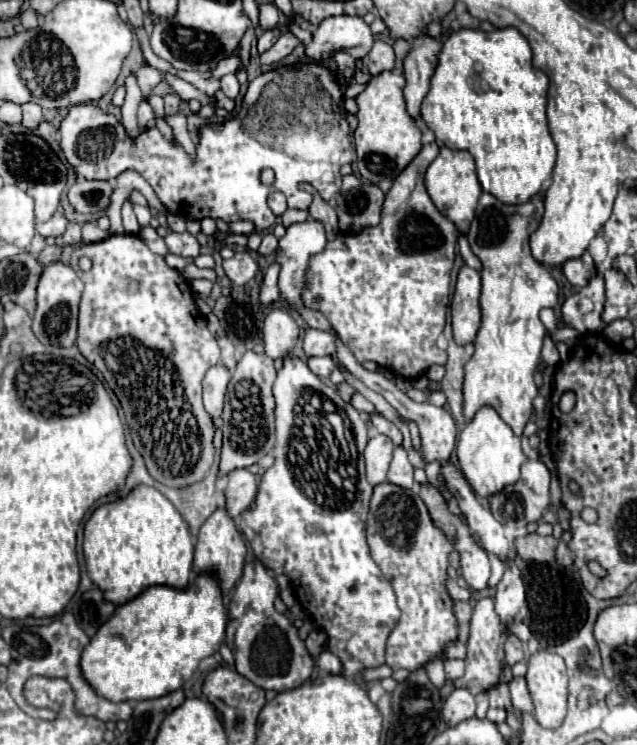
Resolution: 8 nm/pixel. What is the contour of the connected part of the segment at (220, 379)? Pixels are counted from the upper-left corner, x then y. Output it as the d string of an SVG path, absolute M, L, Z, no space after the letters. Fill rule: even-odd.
M222 364L212 366L206 376L204 376L204 408L212 418L218 418L222 414L222 404L224 404L224 394L226 386L230 382L230 370L224 368Z

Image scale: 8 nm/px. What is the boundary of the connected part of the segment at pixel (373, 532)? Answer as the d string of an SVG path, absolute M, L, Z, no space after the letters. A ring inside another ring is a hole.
M390 482L374 488L366 532L370 554L384 578L390 580L402 610L402 616L386 642L386 664L392 670L404 668L414 672L430 660L440 658L444 648L458 638L458 620L452 612L454 602L446 590L448 554L452 552L452 544L442 530L432 524L422 498L414 490Z

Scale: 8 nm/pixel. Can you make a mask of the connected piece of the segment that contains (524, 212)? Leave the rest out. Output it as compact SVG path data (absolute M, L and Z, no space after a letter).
M482 194L478 200L478 210L476 210L476 220L478 220L478 236L476 240L470 238L472 252L480 258L482 262L482 296L480 296L480 308L482 308L482 324L478 328L476 340L474 340L474 354L470 362L466 364L466 380L464 380L464 416L466 420L472 420L474 414L482 406L492 406L500 414L500 418L512 428L516 436L522 436L522 430L526 422L530 420L534 412L534 398L538 394L536 384L534 384L534 370L540 360L540 348L542 348L542 338L546 334L544 324L538 318L538 312L542 308L554 308L558 302L558 284L550 276L548 268L540 266L528 246L530 234L538 228L540 218L544 212L544 202L542 196L534 196L526 204L510 206L502 204L496 200L492 194Z

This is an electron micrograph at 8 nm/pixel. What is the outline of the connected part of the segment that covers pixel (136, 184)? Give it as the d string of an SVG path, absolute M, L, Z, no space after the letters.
M124 170L118 178L116 178L116 188L114 188L114 194L112 194L112 200L110 200L110 206L106 210L108 218L110 218L110 234L124 234L124 228L122 228L122 218L120 218L120 208L122 204L128 200L130 192L132 190L138 190L146 196L146 200L150 202L152 208L156 208L160 214L168 216L170 212L164 208L164 204L158 200L156 192L152 190L152 186L136 172L136 170Z

